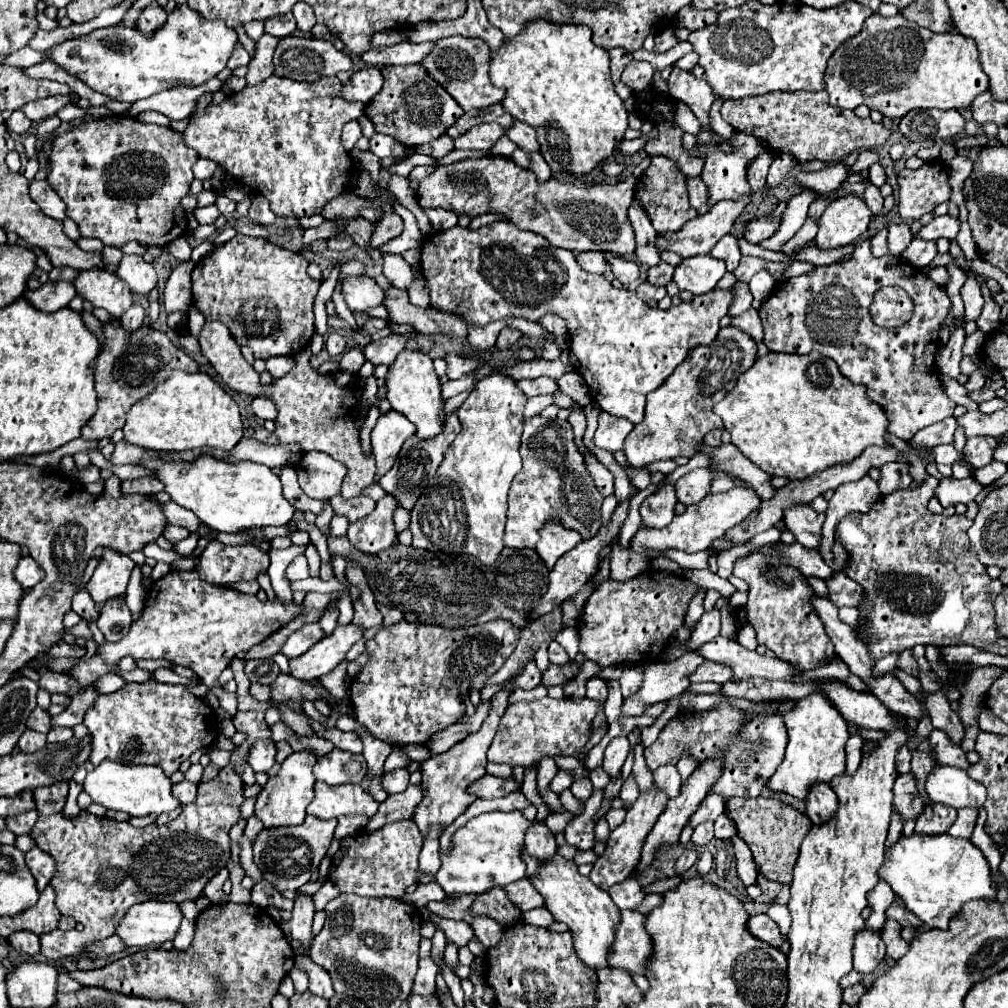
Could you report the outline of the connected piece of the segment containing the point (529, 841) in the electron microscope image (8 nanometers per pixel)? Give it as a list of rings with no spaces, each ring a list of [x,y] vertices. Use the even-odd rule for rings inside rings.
[[[532,822],[530,830],[526,830],[526,852],[548,860],[556,854],[556,840],[550,828],[544,822]]]

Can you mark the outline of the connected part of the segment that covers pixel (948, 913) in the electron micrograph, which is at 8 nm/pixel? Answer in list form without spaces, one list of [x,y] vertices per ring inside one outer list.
[[[912,832],[912,836],[902,834],[900,840],[886,850],[878,878],[886,880],[894,894],[902,898],[904,906],[930,928],[948,928],[950,918],[958,914],[968,900],[996,898],[996,886],[984,854],[968,838],[954,838],[948,832],[938,836],[918,832]]]

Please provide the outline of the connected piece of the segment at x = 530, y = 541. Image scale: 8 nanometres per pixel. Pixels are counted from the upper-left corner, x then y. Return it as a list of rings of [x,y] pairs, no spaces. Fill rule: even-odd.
[[[542,416],[530,418],[524,424],[520,456],[524,464],[512,480],[508,494],[508,524],[504,530],[504,544],[508,548],[534,548],[538,542],[538,530],[548,516],[560,516],[564,526],[580,532],[584,540],[592,538],[602,524],[600,506],[604,498],[584,468],[584,458],[574,444],[570,424],[546,420]]]

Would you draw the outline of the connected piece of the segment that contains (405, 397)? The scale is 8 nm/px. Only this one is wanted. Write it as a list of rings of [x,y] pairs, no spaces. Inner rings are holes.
[[[402,350],[398,358],[388,366],[386,374],[386,398],[396,412],[406,416],[416,426],[418,438],[434,438],[442,432],[446,416],[440,416],[444,406],[444,398],[440,394],[440,380],[434,372],[432,358],[422,354],[420,350]]]

